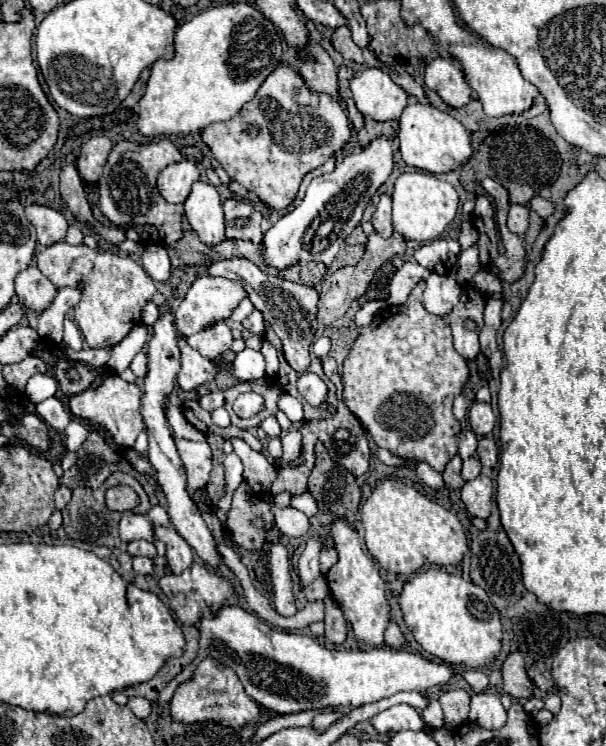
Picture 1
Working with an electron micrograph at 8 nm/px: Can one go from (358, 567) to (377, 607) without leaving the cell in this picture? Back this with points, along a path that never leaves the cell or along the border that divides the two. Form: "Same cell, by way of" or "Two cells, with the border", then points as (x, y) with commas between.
Same cell, by way of (369, 587)

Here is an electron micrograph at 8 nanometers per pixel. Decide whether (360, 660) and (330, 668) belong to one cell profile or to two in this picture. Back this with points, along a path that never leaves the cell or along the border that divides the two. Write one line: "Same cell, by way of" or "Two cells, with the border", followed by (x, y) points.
Same cell, by way of (345, 661)

